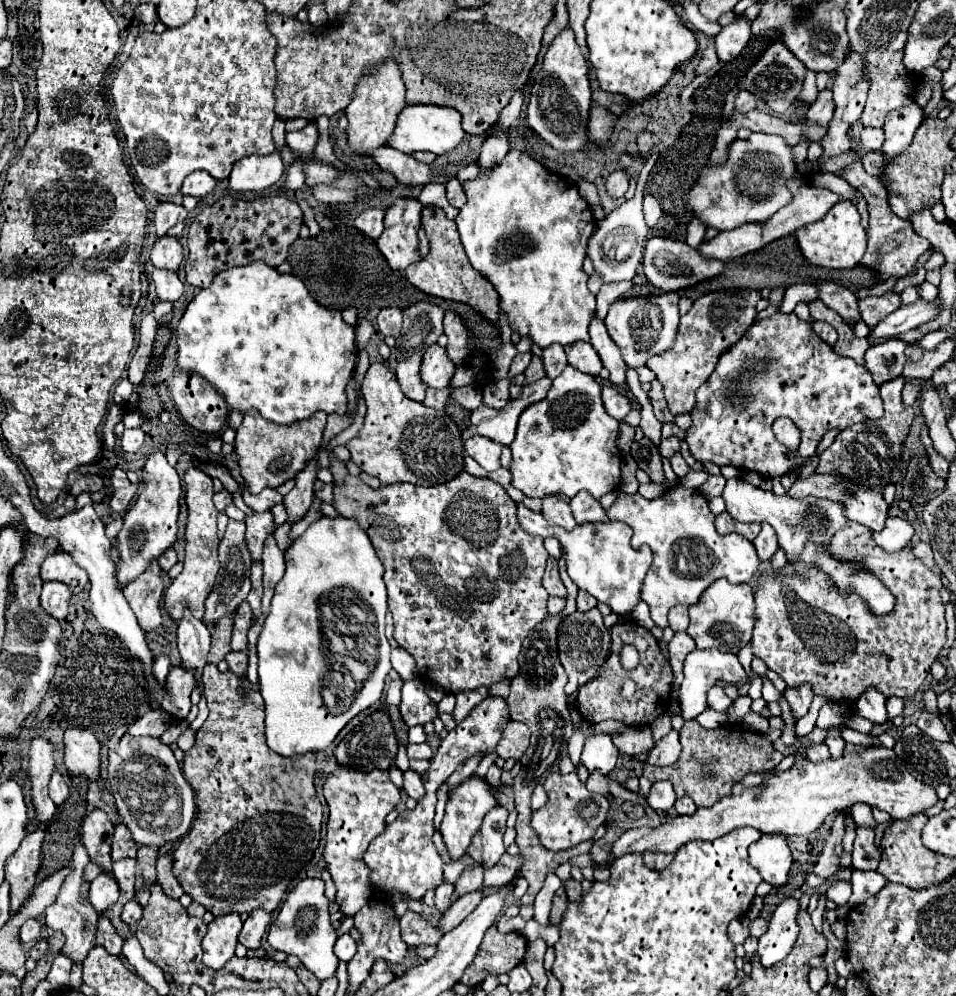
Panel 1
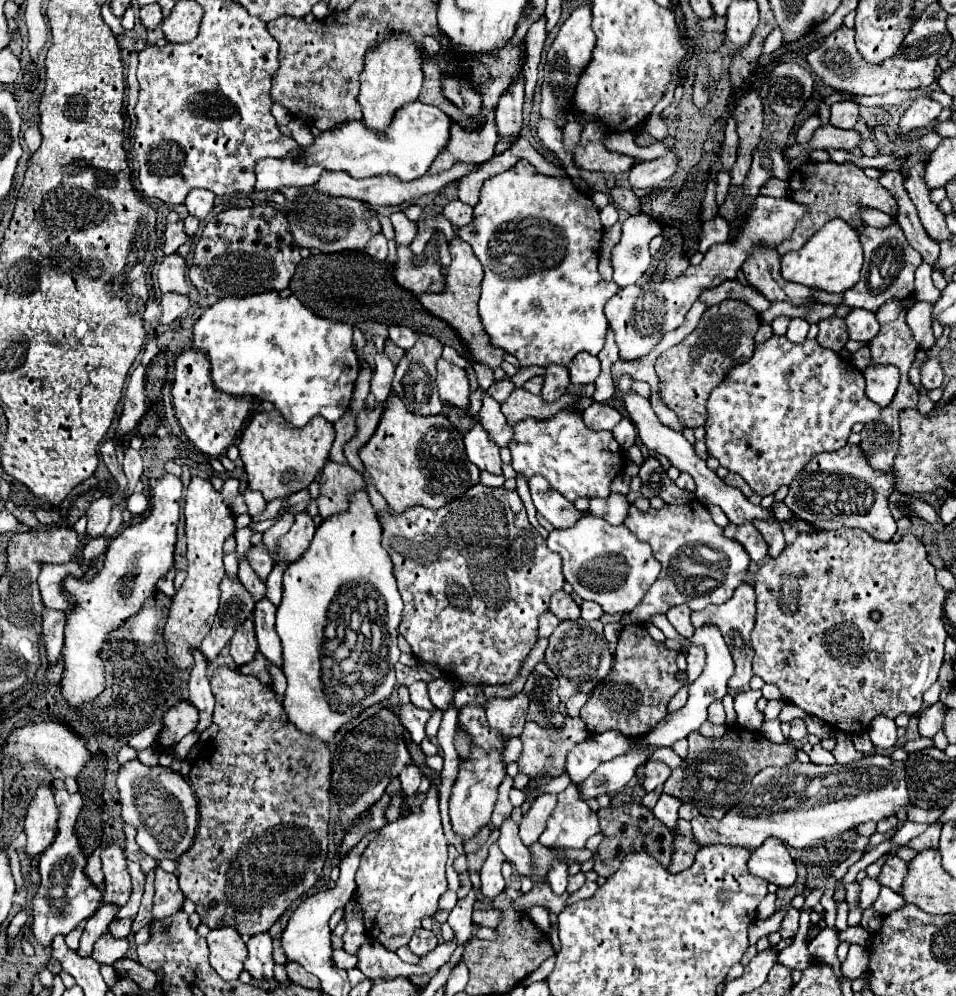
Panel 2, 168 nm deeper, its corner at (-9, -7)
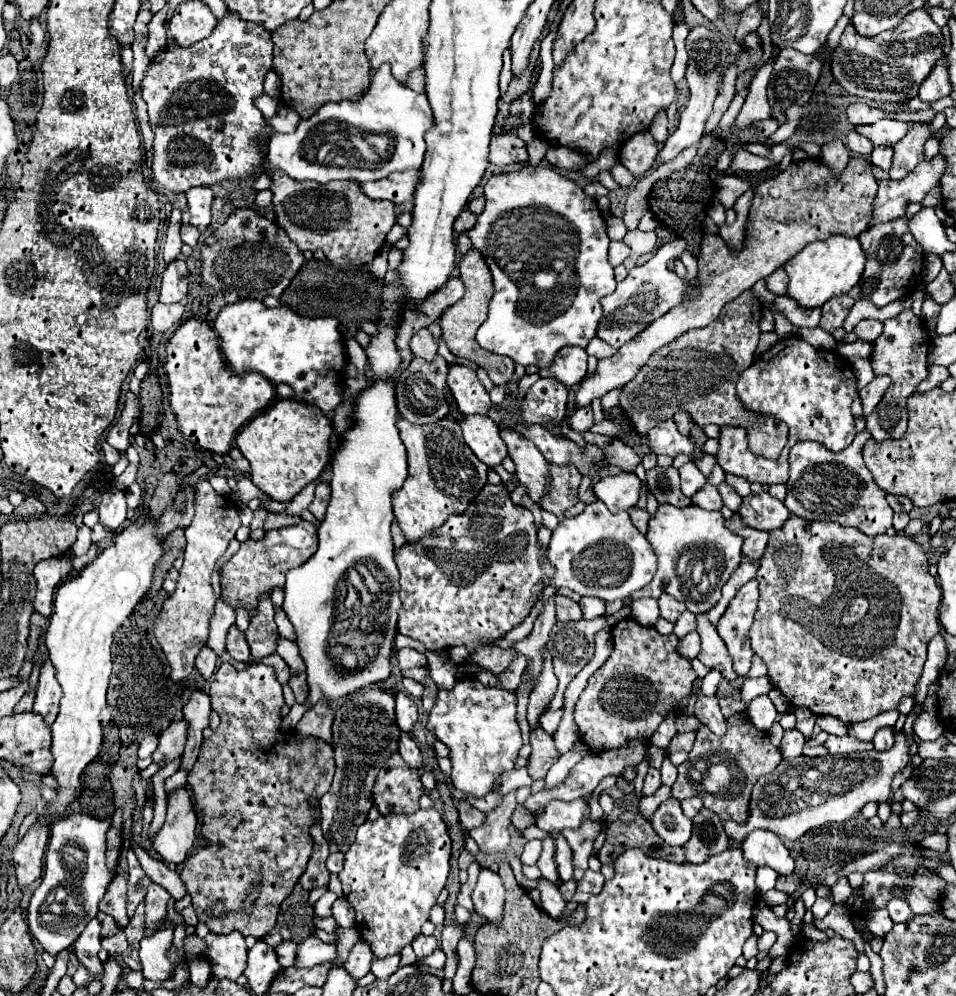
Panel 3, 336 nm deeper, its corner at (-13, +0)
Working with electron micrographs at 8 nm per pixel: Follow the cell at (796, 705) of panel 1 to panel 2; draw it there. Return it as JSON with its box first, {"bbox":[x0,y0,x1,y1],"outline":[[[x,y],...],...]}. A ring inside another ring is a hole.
{"bbox":[790,720,808,742],"outline":[[[792,720],[792,730],[790,730],[790,740],[794,740],[794,742],[800,742],[804,736],[808,734],[808,730],[806,730],[806,724],[804,724],[804,720]]]}

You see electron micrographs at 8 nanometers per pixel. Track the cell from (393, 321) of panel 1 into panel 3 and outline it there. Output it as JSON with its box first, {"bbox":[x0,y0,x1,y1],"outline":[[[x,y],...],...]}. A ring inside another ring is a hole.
{"bbox":[410,329,438,361],"outline":[[[420,329],[412,339],[410,339],[410,349],[416,357],[422,357],[422,359],[428,359],[432,361],[434,355],[436,355],[436,349],[438,349],[438,341],[430,335],[428,329]]]}

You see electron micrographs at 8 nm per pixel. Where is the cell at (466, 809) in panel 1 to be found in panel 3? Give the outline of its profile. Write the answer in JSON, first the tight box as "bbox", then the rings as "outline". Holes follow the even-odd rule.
{"bbox":[426,677,522,797],"outline":[[[476,677],[458,679],[452,691],[440,691],[426,725],[450,749],[452,785],[472,797],[484,797],[498,777],[514,769],[522,747],[516,721],[516,695],[502,687],[484,687]]]}

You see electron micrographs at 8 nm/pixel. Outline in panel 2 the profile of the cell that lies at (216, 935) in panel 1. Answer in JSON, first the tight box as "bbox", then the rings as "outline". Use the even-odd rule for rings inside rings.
{"bbox":[206,928,248,980],"outline":[[[218,928],[210,930],[206,940],[210,946],[212,968],[224,980],[236,980],[242,972],[244,956],[248,956],[242,936],[234,928]]]}

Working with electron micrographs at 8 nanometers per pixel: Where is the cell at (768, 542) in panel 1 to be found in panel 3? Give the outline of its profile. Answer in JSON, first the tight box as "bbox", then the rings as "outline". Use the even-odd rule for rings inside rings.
{"bbox":[738,491,790,533],"outline":[[[760,491],[758,495],[744,497],[744,503],[738,513],[742,515],[742,521],[748,527],[768,533],[780,529],[780,525],[784,525],[784,521],[790,517],[784,503],[768,495],[768,491]]]}

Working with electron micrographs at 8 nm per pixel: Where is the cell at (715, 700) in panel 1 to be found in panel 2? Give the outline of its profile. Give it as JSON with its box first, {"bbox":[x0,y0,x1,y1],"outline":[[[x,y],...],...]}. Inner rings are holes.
{"bbox":[708,702,726,724],"outline":[[[714,702],[712,706],[708,706],[708,720],[712,724],[724,724],[726,714],[724,714],[724,708],[722,708],[722,702]]]}

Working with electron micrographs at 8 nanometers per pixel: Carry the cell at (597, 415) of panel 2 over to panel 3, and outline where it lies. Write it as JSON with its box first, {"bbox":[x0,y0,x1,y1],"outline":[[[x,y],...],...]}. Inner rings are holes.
{"bbox":[568,405,594,431],"outline":[[[590,405],[580,407],[580,409],[572,415],[572,419],[570,419],[568,423],[570,423],[570,427],[572,427],[572,429],[576,429],[576,431],[586,431],[586,429],[590,429],[590,427],[592,427],[592,423],[594,423],[592,407],[590,407]]]}

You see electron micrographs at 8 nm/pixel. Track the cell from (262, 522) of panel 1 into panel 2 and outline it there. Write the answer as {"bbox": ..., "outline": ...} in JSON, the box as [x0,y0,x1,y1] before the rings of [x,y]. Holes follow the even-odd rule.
{"bbox":[238,560,266,602],"outline":[[[242,560],[242,562],[240,562],[238,578],[240,578],[242,586],[248,588],[248,592],[250,592],[252,598],[254,598],[254,602],[260,602],[260,600],[264,598],[264,594],[266,594],[266,586],[264,586],[262,580],[254,574],[254,570],[252,570],[250,564],[248,564],[248,560]]]}

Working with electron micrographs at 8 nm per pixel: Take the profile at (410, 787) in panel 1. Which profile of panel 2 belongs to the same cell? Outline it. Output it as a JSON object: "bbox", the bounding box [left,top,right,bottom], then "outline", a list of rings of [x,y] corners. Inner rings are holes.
{"bbox":[400,766,420,796],"outline":[[[408,766],[400,772],[400,782],[402,782],[402,790],[406,796],[414,796],[418,794],[418,786],[420,786],[420,770],[418,766]]]}

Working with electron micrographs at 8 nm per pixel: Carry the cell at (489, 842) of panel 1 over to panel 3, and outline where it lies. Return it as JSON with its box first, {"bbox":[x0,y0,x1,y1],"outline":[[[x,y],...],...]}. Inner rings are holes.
{"bbox":[472,867,504,923],"outline":[[[482,867],[478,885],[472,893],[474,909],[482,917],[486,917],[488,923],[498,923],[502,919],[502,907],[504,907],[504,883],[500,881],[500,875],[488,867]]]}

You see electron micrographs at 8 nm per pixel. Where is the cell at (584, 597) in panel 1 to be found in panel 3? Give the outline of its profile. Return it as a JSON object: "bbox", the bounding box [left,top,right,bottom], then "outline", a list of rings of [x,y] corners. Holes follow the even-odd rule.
{"bbox":[580,597,606,619],"outline":[[[582,597],[580,607],[582,607],[582,613],[584,613],[584,619],[596,619],[596,617],[606,613],[604,611],[606,603],[602,599],[596,599],[596,597]]]}

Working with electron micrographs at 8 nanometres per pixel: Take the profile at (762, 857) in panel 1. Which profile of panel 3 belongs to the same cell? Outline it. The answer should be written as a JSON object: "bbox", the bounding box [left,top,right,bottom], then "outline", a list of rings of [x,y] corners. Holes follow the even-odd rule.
{"bbox":[742,831,794,875],"outline":[[[754,831],[742,841],[744,859],[762,867],[774,869],[778,875],[792,875],[794,873],[794,859],[790,851],[784,847],[778,835],[770,831]]]}

